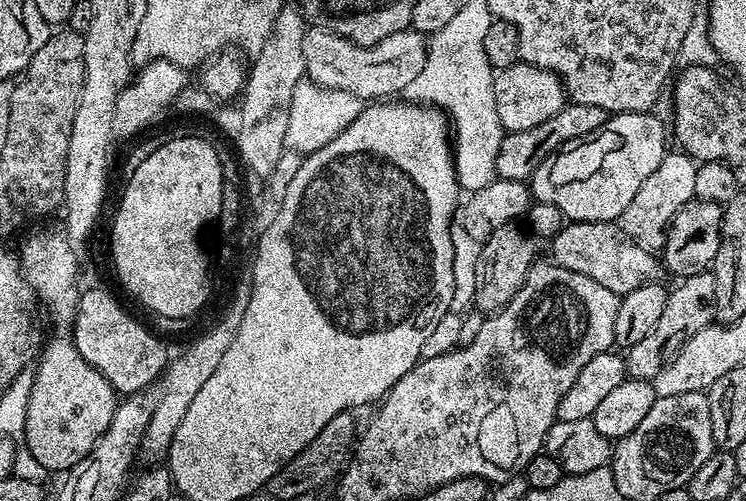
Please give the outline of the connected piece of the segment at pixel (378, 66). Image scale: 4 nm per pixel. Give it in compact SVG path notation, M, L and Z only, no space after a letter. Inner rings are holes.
M308 26L304 29L304 41L302 42L302 54L304 55L304 63L306 65L306 76L307 79L313 80L313 82L319 86L319 88L329 88L330 90L350 90L356 97L365 102L375 101L377 98L392 98L392 96L397 92L397 94L403 93L404 88L406 88L410 82L414 81L414 78L417 78L418 74L421 73L423 66L426 64L427 52L428 52L428 43L425 33L418 32L415 30L405 30L399 32L398 34L390 34L390 38L386 38L382 42L378 42L372 48L367 48L361 44L355 44L350 42L346 38L342 38L338 34L334 34L330 30L325 28L317 28L315 26Z

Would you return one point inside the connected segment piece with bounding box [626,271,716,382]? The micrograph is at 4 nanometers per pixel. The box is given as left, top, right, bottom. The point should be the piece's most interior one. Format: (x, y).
(690, 307)

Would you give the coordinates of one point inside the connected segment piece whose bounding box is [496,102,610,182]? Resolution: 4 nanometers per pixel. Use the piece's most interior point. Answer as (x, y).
(521, 153)

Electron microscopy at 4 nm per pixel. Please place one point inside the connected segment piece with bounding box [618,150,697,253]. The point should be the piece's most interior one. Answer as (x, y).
(645, 222)

